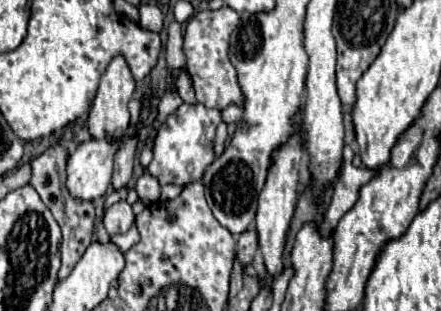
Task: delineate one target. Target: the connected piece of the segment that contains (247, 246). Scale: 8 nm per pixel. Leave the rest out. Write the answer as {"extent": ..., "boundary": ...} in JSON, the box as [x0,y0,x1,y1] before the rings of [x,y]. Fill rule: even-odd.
{"extent":[237,229,257,265],"boundary":[[[247,229],[245,233],[239,235],[239,241],[237,241],[237,261],[241,265],[251,263],[255,251],[257,251],[257,231]]]}

